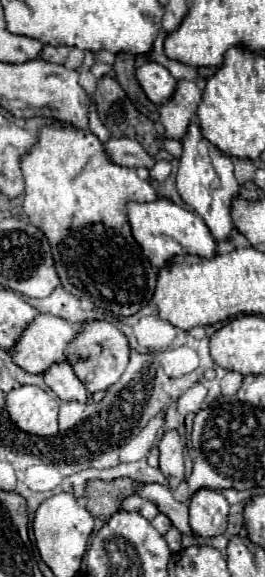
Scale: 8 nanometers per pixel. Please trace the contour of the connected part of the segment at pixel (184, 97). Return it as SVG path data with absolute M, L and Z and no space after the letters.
M178 80L172 98L160 106L160 120L166 128L166 138L180 140L186 134L186 128L196 114L200 98L202 90L196 86L196 82Z

